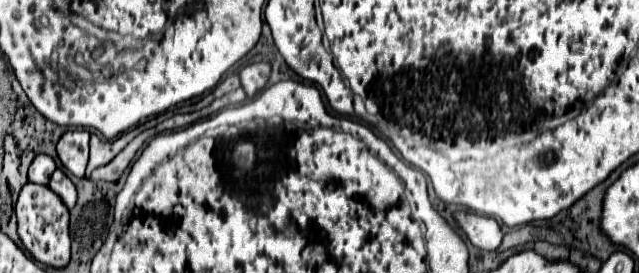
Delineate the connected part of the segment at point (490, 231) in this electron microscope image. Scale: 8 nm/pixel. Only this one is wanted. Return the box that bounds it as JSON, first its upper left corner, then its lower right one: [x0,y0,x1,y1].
[455,213,503,251]

